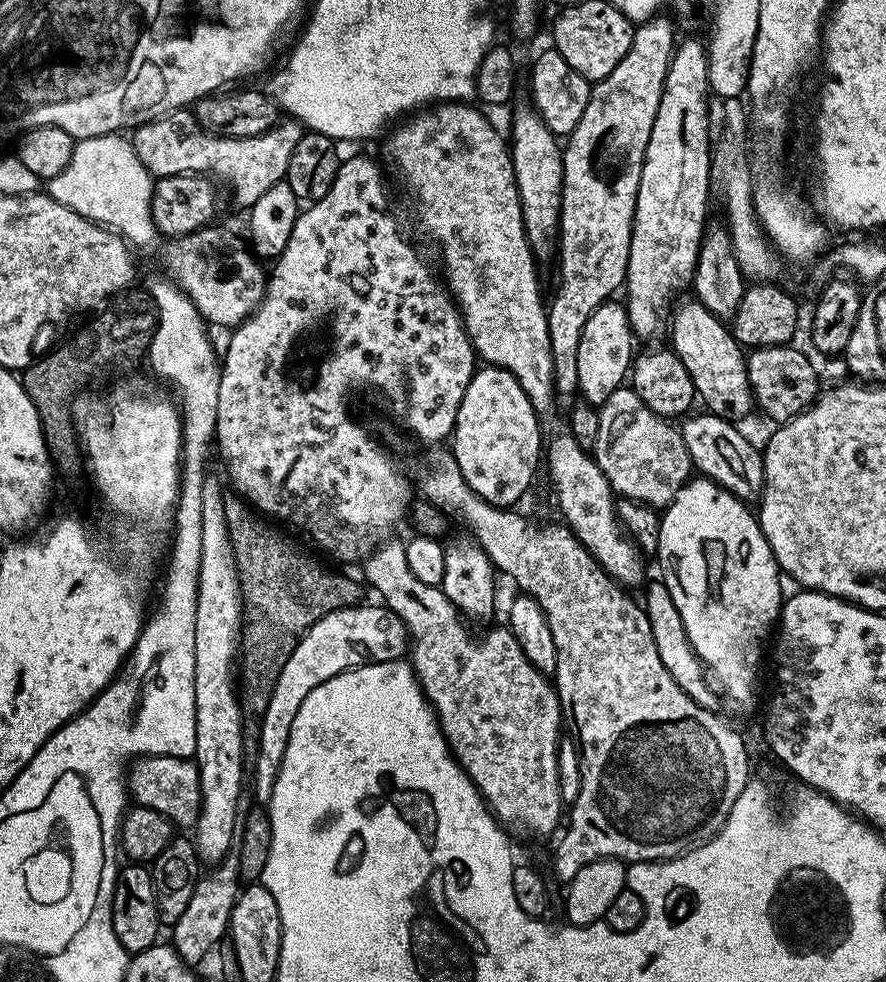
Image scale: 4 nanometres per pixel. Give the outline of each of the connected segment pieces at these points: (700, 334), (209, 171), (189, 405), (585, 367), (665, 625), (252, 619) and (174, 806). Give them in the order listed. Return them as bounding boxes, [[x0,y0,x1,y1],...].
[[670,298,754,422],[130,107,305,210],[146,279,221,478],[578,302,634,406],[642,579,717,709],[224,499,361,714],[126,756,202,829]]

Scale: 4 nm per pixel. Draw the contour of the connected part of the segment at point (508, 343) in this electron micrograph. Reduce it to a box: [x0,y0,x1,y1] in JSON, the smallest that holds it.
[384,102,557,417]

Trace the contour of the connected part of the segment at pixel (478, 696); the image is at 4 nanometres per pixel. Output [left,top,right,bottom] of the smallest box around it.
[362,539,562,836]

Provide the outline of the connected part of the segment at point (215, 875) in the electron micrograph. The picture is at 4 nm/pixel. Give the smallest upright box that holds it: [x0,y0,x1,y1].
[171,854,241,966]

